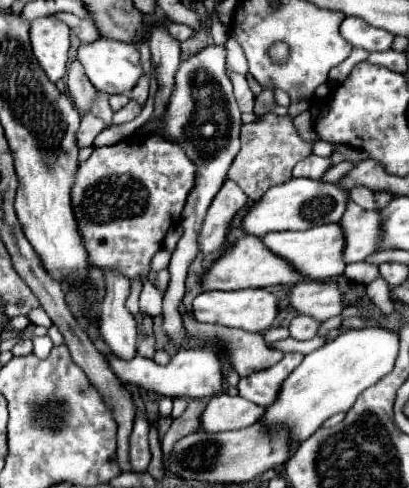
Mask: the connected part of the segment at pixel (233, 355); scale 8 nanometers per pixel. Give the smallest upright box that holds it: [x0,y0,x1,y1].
[178,304,284,376]

